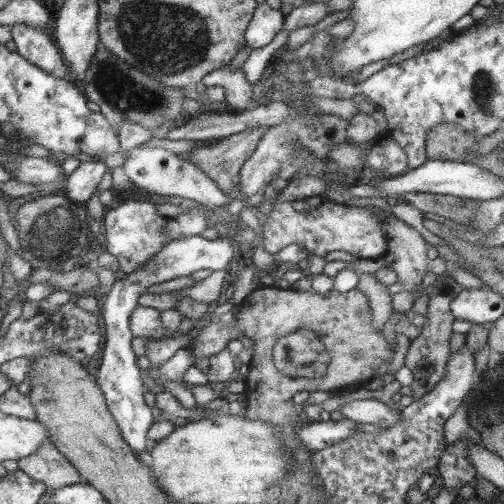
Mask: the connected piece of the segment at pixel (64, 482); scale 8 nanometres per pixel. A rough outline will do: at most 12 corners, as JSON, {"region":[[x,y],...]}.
{"region":[[50,441],[16,463],[45,492],[83,481]]}

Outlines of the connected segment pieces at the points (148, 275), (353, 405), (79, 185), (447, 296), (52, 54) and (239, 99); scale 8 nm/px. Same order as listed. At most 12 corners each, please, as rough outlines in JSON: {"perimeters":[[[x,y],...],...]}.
{"perimeters":[[[171,240],[103,297],[105,346],[96,384],[137,458],[157,417],[129,318],[153,284],[227,270],[231,242]],[[376,399],[351,400],[339,406],[343,417],[363,424],[401,419],[401,407]],[[103,160],[80,164],[67,176],[62,196],[91,198],[106,169]],[[436,277],[427,318],[410,340],[404,366],[412,398],[443,377],[454,319],[449,304],[464,288]],[[14,24],[16,53],[61,79],[64,60],[49,32]],[[225,65],[200,81],[223,86],[224,102],[235,112],[251,109],[252,86],[241,67]]]}

